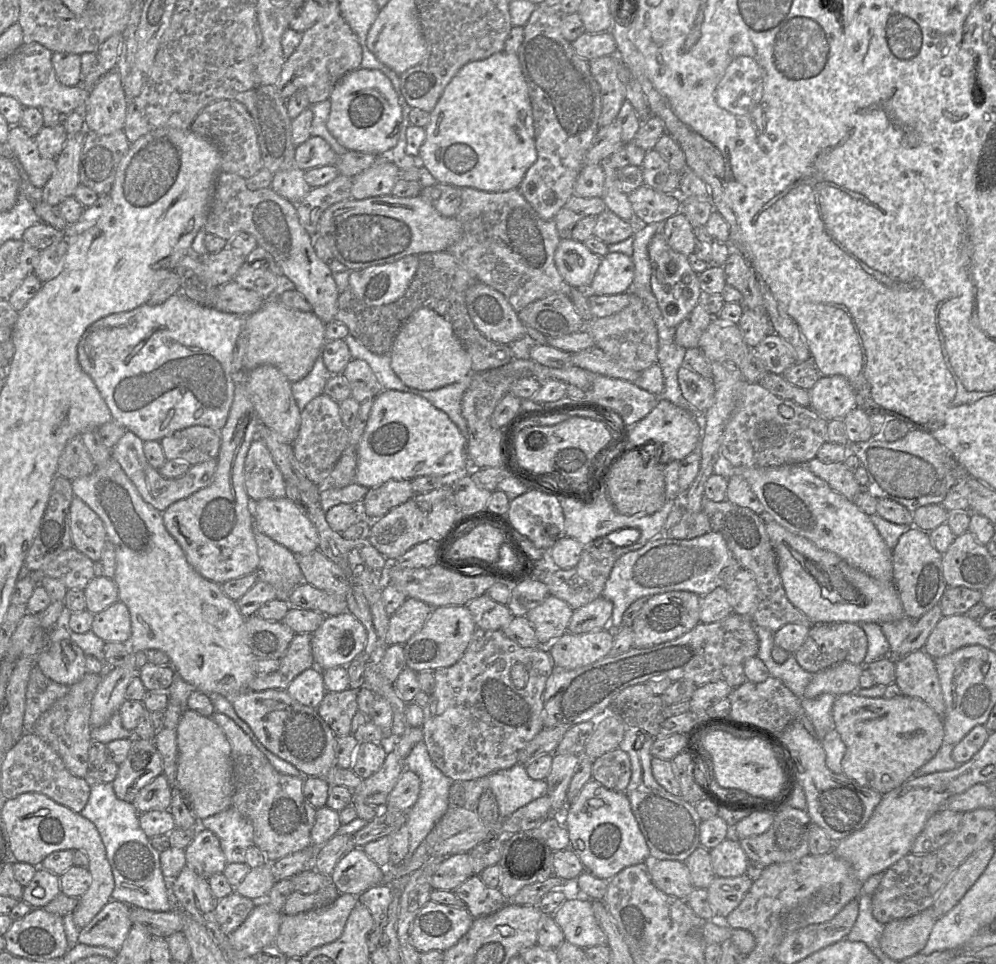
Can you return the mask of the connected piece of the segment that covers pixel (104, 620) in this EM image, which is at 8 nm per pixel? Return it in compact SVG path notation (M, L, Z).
M120 600L94 614L91 631L105 642L127 643L131 637L131 616Z

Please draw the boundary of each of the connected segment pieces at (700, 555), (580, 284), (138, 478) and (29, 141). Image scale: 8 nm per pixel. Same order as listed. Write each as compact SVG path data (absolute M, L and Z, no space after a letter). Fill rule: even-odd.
M709 531L691 539L672 539L661 534L615 562L602 592L613 604L609 624L603 629L616 631L620 628L625 610L641 597L670 591L689 591L703 597L717 587L726 587L741 569L719 532Z
M561 238L554 261L561 277L572 287L588 289L602 260L582 242Z
M126 430L123 436L111 449L111 457L116 460L145 502L161 513L174 502L187 498L199 489L208 486L214 476L217 458L207 460L195 465L190 465L188 471L173 479L163 477L159 471L153 468L144 455L144 441L132 431Z
M19 124L10 127L6 145L7 151L22 164L28 174L32 189L39 192L55 172L56 159L41 156L35 137L30 136Z

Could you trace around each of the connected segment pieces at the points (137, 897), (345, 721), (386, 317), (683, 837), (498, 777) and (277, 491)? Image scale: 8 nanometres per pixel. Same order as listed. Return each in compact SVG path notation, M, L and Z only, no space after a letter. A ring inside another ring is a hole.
M100 783L90 788L89 799L79 813L95 825L104 844L114 878L111 900L152 912L174 908L170 882L162 873L160 852L152 847L150 838L141 829L140 813L133 804L118 799L111 783Z
M347 688L340 692L326 692L316 709L336 737L349 735L352 719L358 711L357 691Z
M426 252L418 255L417 271L402 297L393 303L369 306L359 300L350 288L338 297L336 320L347 326L349 334L371 352L389 354L394 339L407 318L419 308L430 308L448 320L472 360L473 374L490 371L508 364L514 359L508 344L487 339L474 325L466 306L466 291L476 279L449 252Z
M627 726L619 748L625 751L631 762L631 779L625 790L631 810L650 849L651 857L659 860L684 862L700 844L701 817L695 805L681 796L674 796L657 783L651 768L651 735L640 728Z
M522 764L493 772L479 779L459 783L463 788L465 808L476 812L481 795L486 790L490 790L496 798L502 819L546 795L547 792L546 780L532 779Z
M256 437L249 447L244 464L244 486L254 503L262 499L283 498L285 481L265 443Z

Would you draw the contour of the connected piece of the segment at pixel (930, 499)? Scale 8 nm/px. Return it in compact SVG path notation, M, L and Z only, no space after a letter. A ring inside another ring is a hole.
M910 428L904 437L891 442L878 436L861 442L852 442L848 439L844 446L848 454L855 455L866 470L868 483L865 490L870 495L878 499L893 500L912 513L922 506L941 504L948 491L957 482L957 462L953 456L931 434L920 429Z

